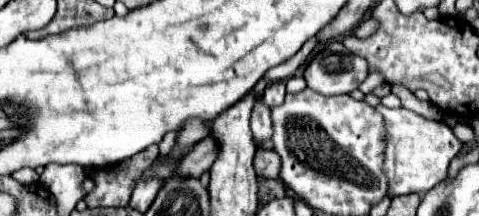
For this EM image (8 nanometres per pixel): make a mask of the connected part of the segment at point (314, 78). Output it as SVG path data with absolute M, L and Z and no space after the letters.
M333 40L321 52L315 54L315 58L305 68L303 78L305 78L305 82L311 90L315 90L323 96L349 94L351 90L355 90L367 78L367 62L361 56L355 56L353 52L349 52L341 42Z

